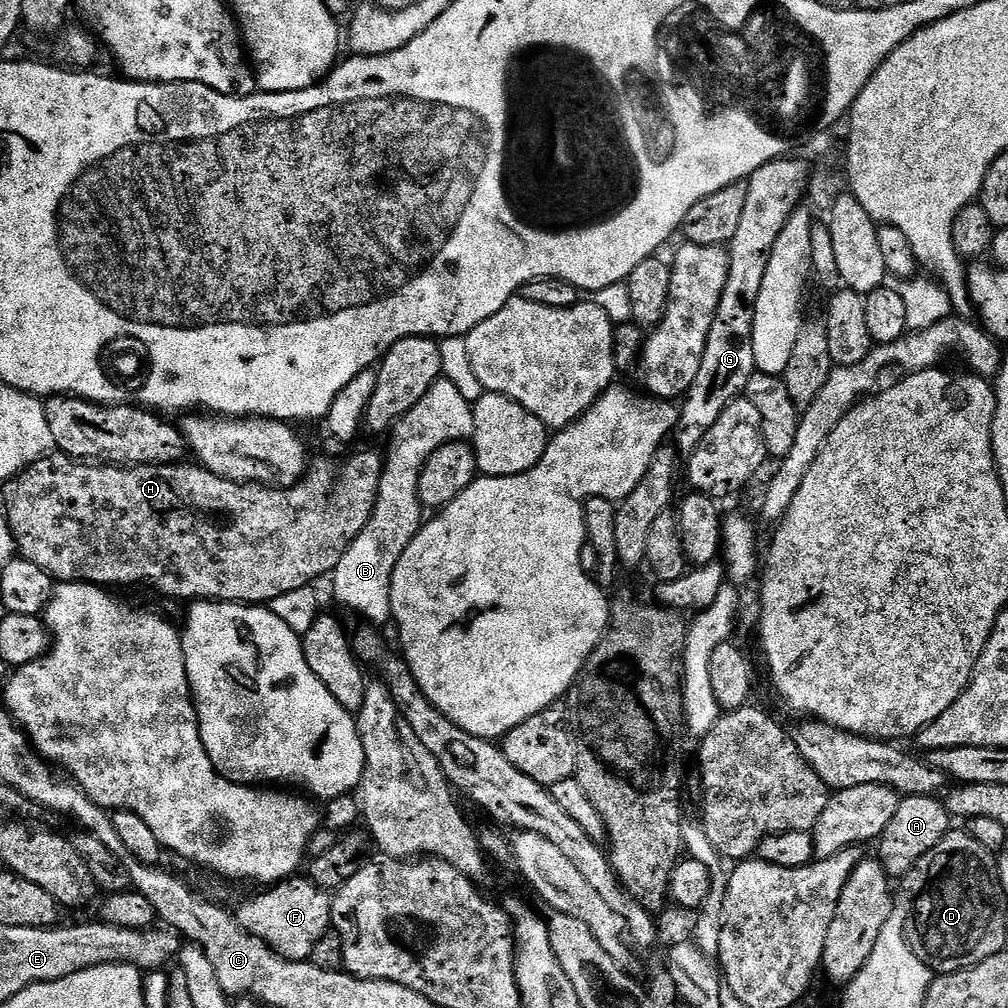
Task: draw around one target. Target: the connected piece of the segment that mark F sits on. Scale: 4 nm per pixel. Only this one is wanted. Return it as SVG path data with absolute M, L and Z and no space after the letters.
M289 878L273 884L267 890L260 890L257 896L252 896L240 909L235 909L236 921L248 930L251 936L273 948L282 958L287 960L311 961L314 946L322 942L322 938L332 928L332 896L326 889L319 888L309 878Z

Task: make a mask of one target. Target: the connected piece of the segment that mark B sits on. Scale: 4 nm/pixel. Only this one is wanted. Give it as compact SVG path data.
M437 380L434 386L390 429L392 441L388 444L388 456L383 457L378 498L366 530L354 538L352 545L342 554L342 562L331 572L332 592L344 608L349 608L372 626L389 623L392 620L390 582L402 550L410 546L416 531L422 526L420 512L422 505L418 498L418 482L424 464L438 450L452 440L467 441L474 430L473 405L462 394L458 394L454 382Z

